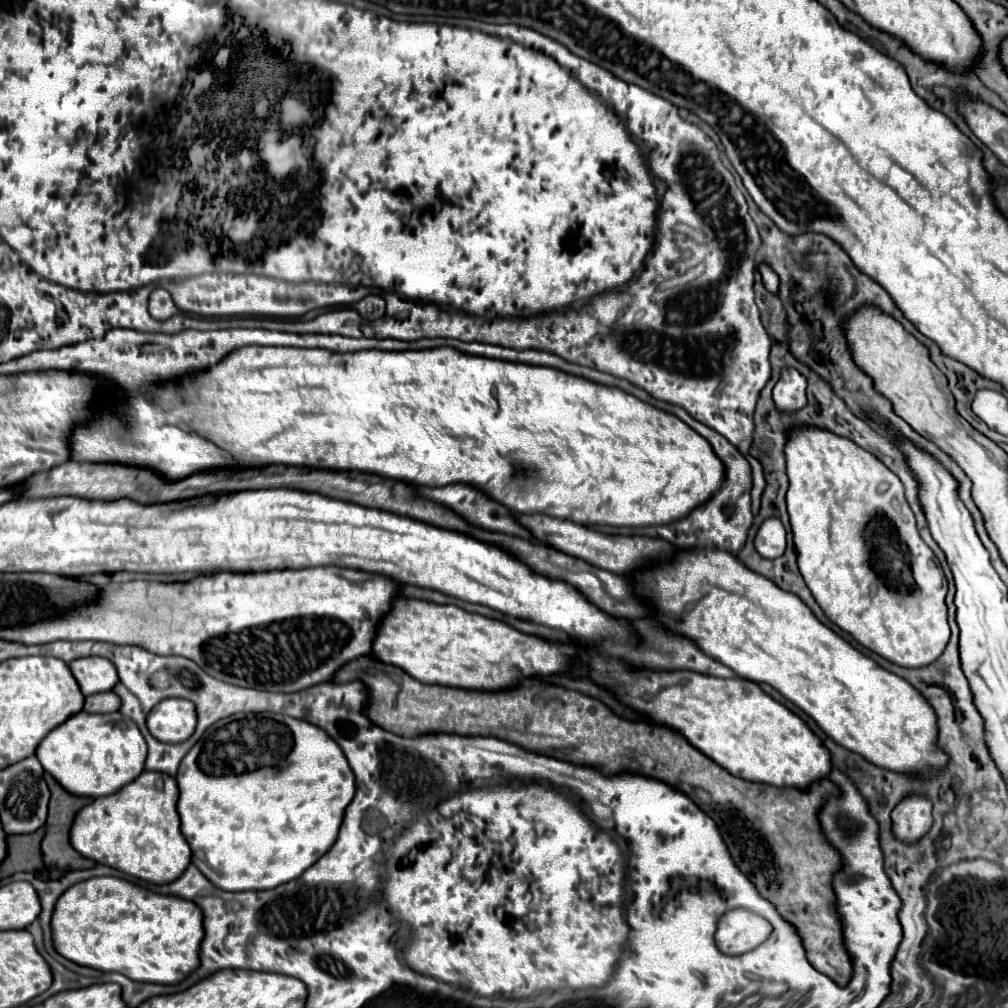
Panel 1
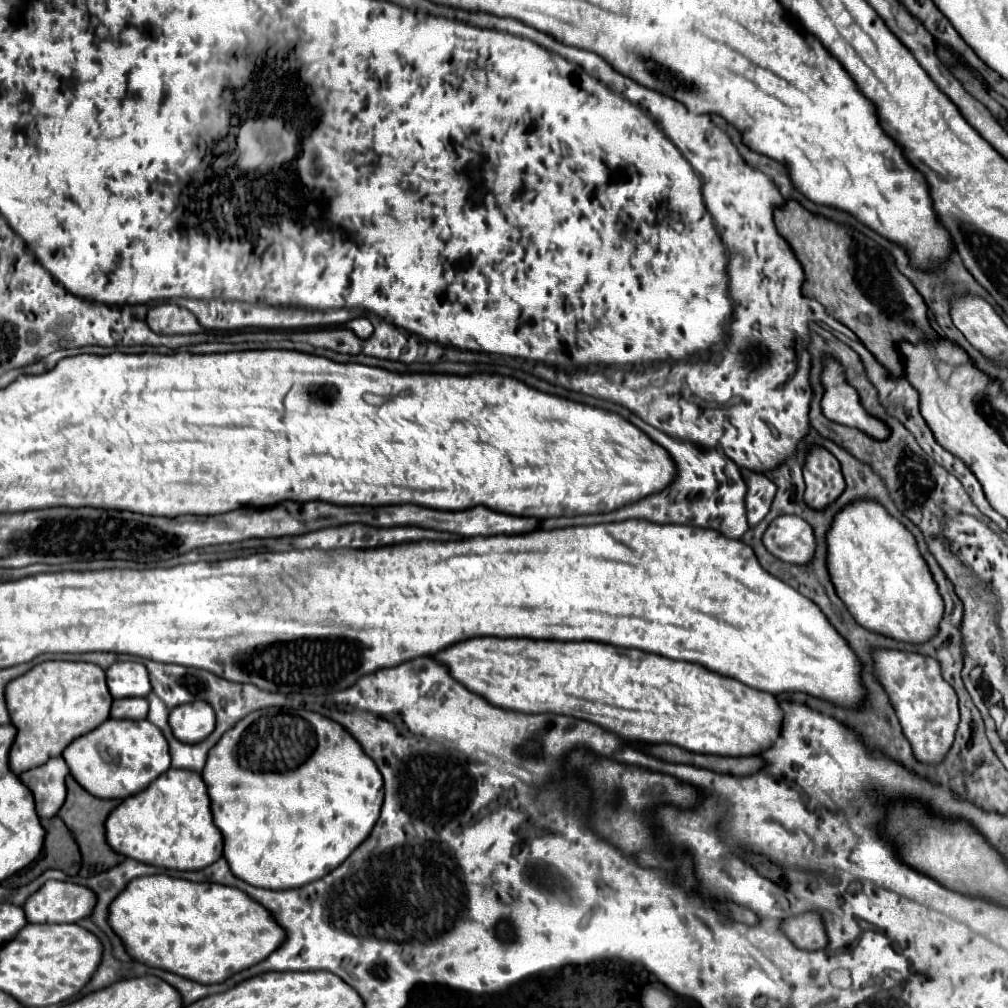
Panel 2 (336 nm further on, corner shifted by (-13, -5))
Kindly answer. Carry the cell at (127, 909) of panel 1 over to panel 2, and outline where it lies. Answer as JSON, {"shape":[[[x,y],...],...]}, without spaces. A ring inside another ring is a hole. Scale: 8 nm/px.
{"shape":[[[147,875],[133,879],[109,907],[109,923],[123,939],[129,955],[149,967],[159,967],[199,983],[223,983],[231,975],[261,963],[287,939],[285,929],[269,909],[237,887],[219,883],[193,883],[169,875]]]}

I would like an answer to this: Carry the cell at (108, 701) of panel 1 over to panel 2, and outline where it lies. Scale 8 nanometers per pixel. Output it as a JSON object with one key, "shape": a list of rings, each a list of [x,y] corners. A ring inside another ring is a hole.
{"shape":[[[125,697],[115,699],[111,707],[113,719],[145,719],[147,717],[147,701],[143,697]]]}

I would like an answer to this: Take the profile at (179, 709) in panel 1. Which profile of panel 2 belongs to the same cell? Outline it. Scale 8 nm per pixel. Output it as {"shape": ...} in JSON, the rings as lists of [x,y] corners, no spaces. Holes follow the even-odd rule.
{"shape":[[[207,701],[177,705],[169,713],[173,735],[183,743],[199,743],[215,729],[215,713]]]}

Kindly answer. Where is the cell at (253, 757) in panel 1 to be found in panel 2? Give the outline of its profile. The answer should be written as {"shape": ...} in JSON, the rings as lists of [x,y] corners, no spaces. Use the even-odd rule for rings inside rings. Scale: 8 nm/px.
{"shape":[[[267,707],[267,709],[259,709],[255,713],[249,713],[235,727],[231,727],[219,739],[219,743],[209,751],[209,757],[207,757],[207,763],[205,763],[205,769],[201,775],[203,775],[203,781],[205,781],[209,797],[211,797],[213,821],[225,839],[223,855],[225,855],[231,871],[239,879],[243,879],[255,887],[265,887],[265,889],[303,887],[305,883],[325,877],[329,871],[333,871],[337,865],[341,865],[369,837],[375,821],[379,819],[379,811],[383,805],[383,777],[381,777],[377,765],[373,763],[373,759],[361,749],[357,739],[353,739],[353,735],[349,731],[345,731],[345,727],[341,727],[337,721],[323,717],[319,713],[313,713],[313,711],[305,711],[305,709]]]}

